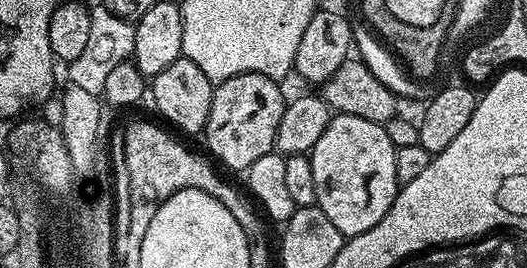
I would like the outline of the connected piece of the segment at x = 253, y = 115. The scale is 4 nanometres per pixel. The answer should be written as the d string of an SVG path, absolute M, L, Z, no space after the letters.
M262 74L231 76L227 80L214 85L211 112L207 116L203 139L205 138L206 144L209 145L210 152L208 151L208 153L218 163L221 161L229 170L244 172L248 166L255 164L255 160L259 160L259 156L274 153L277 145L277 133L279 132L279 120L283 120L283 112L287 101L286 95L281 95L281 90L277 86L280 85L274 79Z

